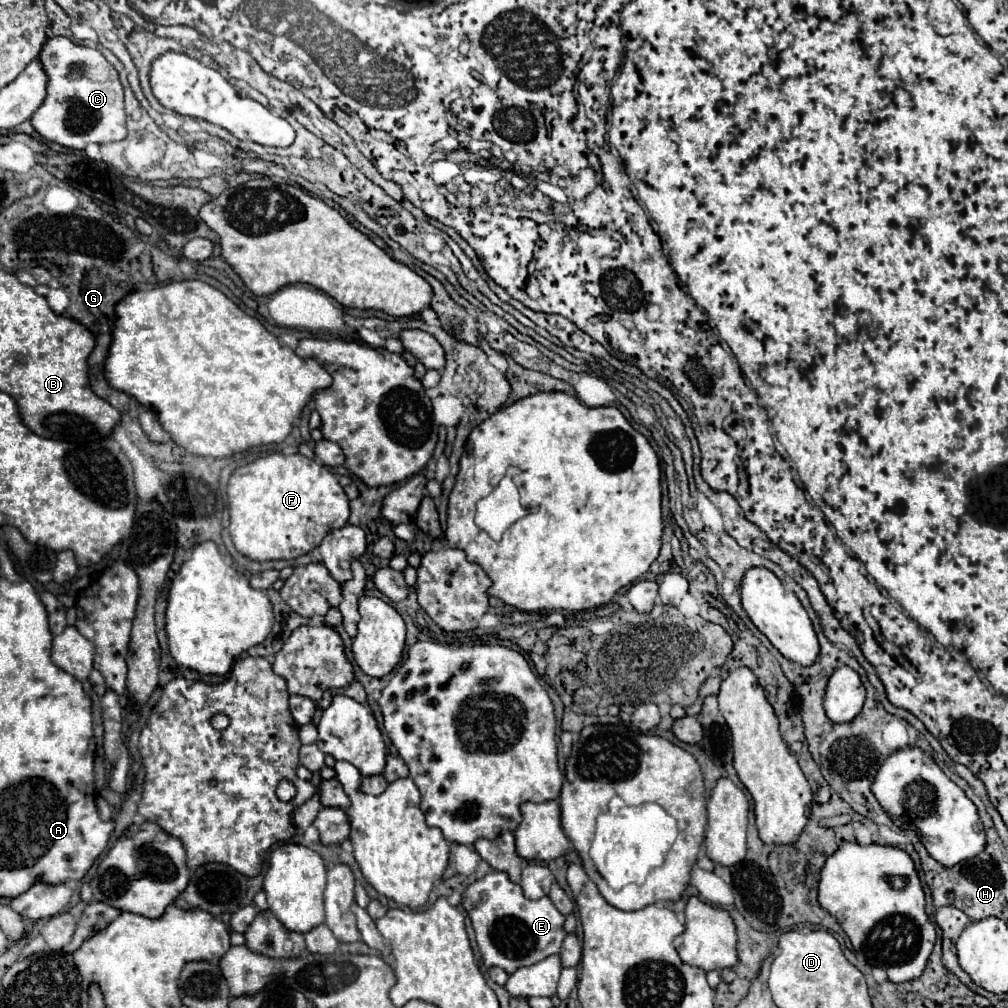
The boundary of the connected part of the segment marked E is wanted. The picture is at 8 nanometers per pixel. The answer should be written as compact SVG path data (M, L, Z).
M490 872L484 878L476 880L462 894L462 906L468 912L476 942L482 954L482 962L492 968L498 966L508 974L514 974L522 966L532 966L552 954L560 952L564 932L564 916L554 908L548 896L540 900L528 900L522 894L522 888L504 872Z

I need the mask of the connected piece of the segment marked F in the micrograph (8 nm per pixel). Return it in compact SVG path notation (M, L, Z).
M266 454L236 468L228 480L228 504L230 504L230 536L240 554L250 560L266 562L266 560L292 560L302 554L314 550L322 538L334 530L342 528L348 522L350 508L348 498L338 484L336 476L318 460L306 458L300 454L284 456L284 454Z

